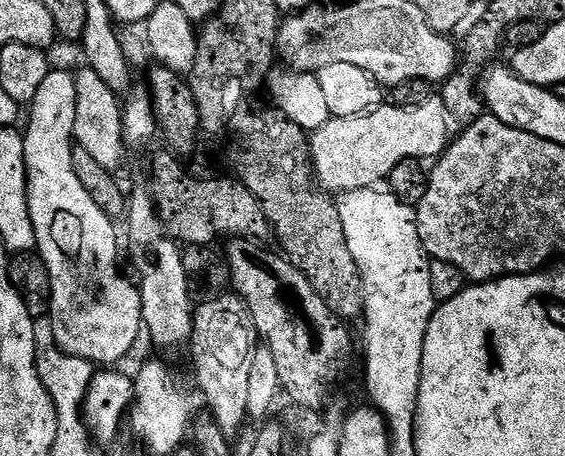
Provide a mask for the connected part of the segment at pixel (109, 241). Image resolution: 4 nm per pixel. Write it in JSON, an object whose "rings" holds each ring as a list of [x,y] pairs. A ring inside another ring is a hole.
{"rings":[[[55,68],[46,76],[44,83],[40,83],[40,91],[36,91],[36,99],[29,102],[30,122],[24,128],[24,159],[26,160],[26,198],[28,199],[28,207],[32,215],[32,227],[36,231],[36,243],[38,244],[36,253],[42,258],[42,262],[48,267],[48,275],[52,279],[52,295],[50,296],[50,309],[52,317],[54,313],[53,324],[56,326],[56,334],[58,343],[66,350],[67,353],[76,355],[80,359],[89,361],[95,367],[114,367],[117,361],[122,361],[134,349],[134,344],[141,338],[144,333],[142,323],[142,304],[140,303],[140,295],[138,294],[138,286],[133,280],[130,281],[122,274],[122,269],[118,266],[118,233],[114,230],[115,222],[104,211],[100,211],[100,207],[96,207],[92,195],[88,195],[88,191],[84,191],[84,183],[80,183],[72,163],[72,155],[76,148],[74,140],[74,124],[76,123],[76,83],[74,82],[75,74],[65,73],[64,70]]]}

